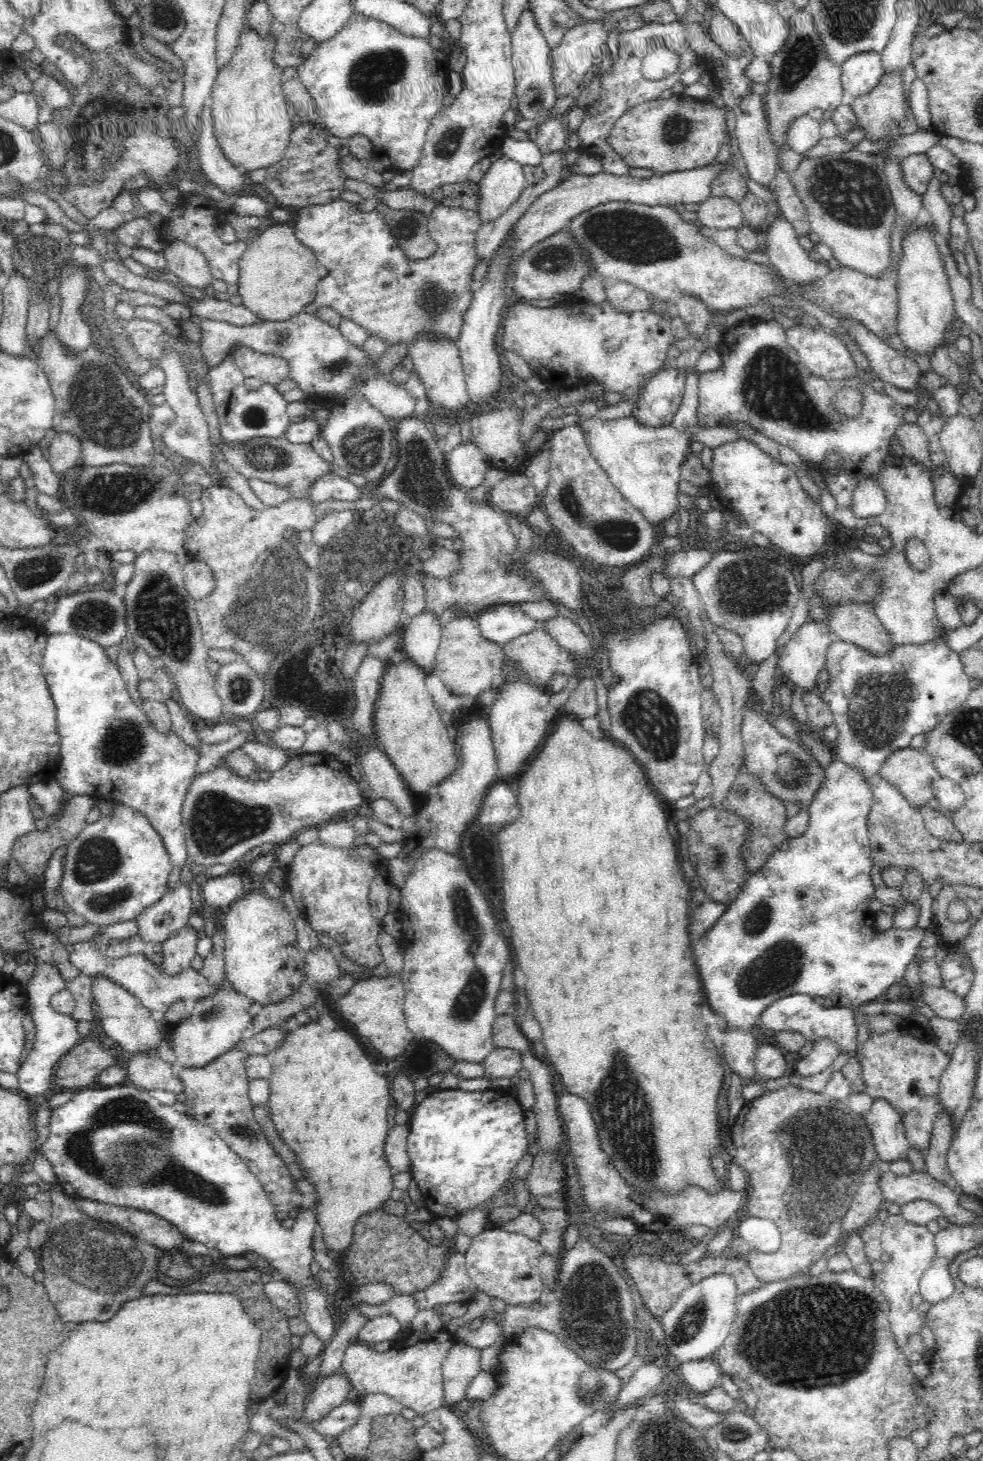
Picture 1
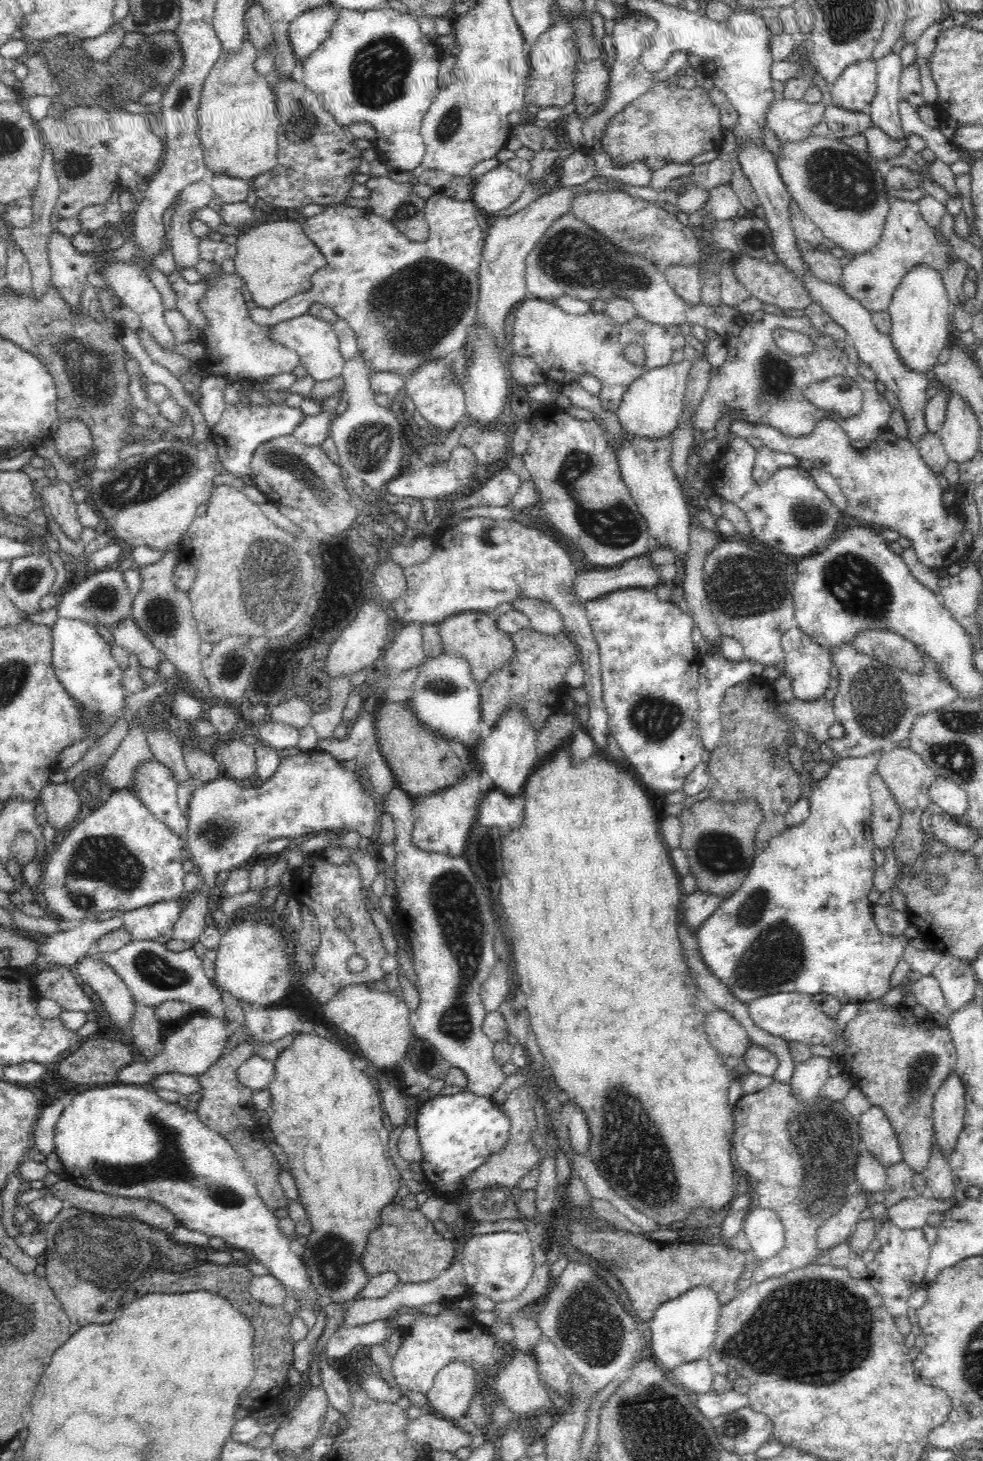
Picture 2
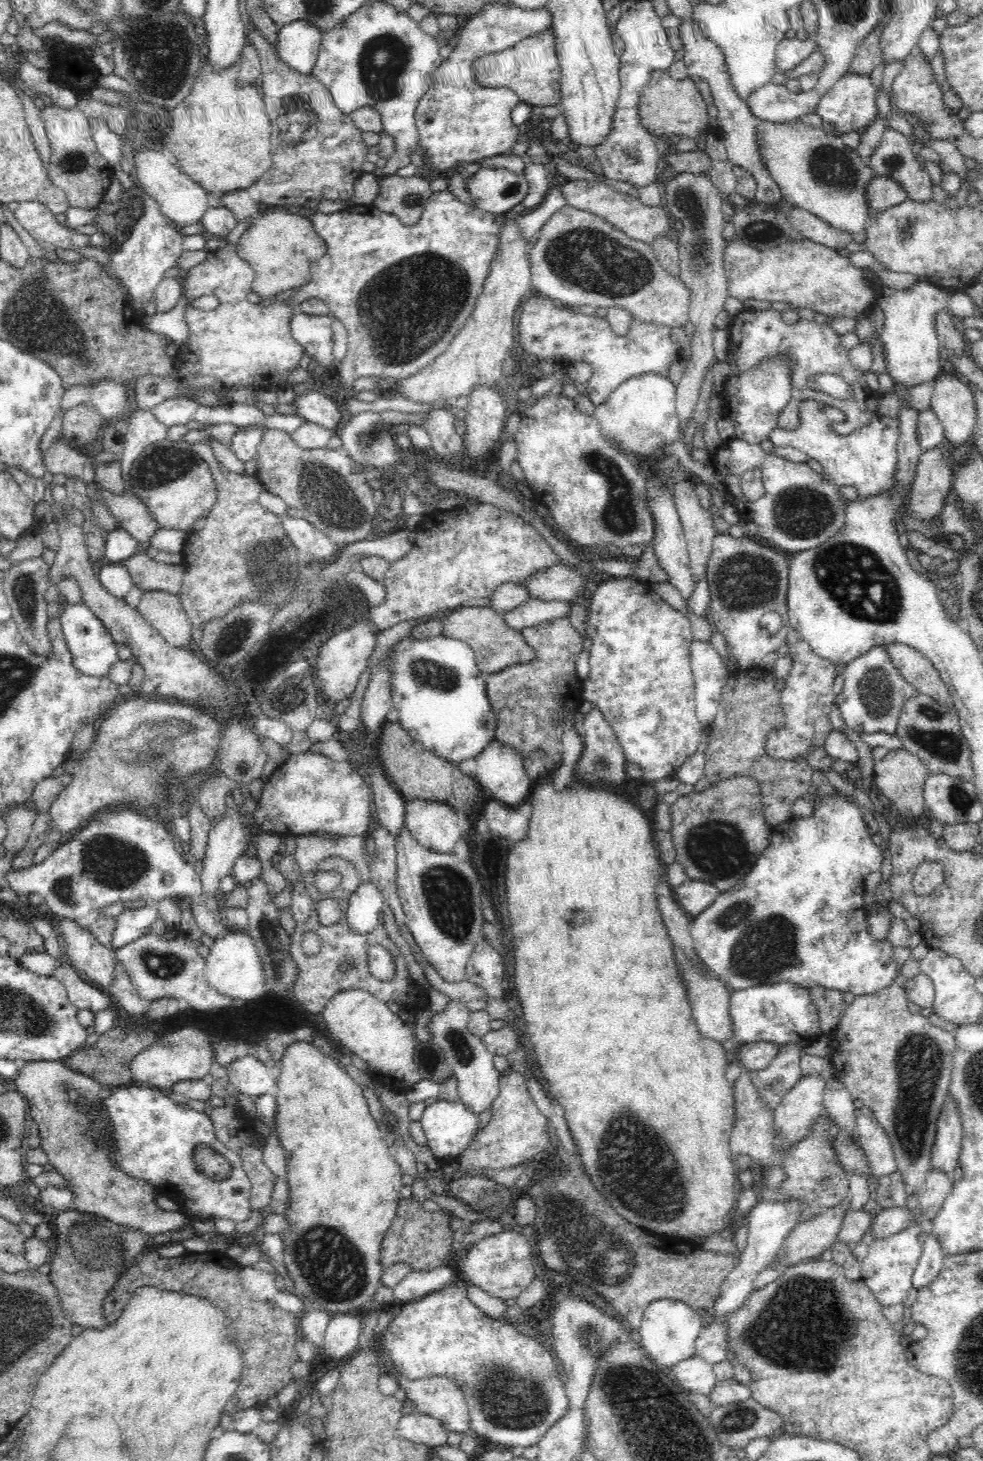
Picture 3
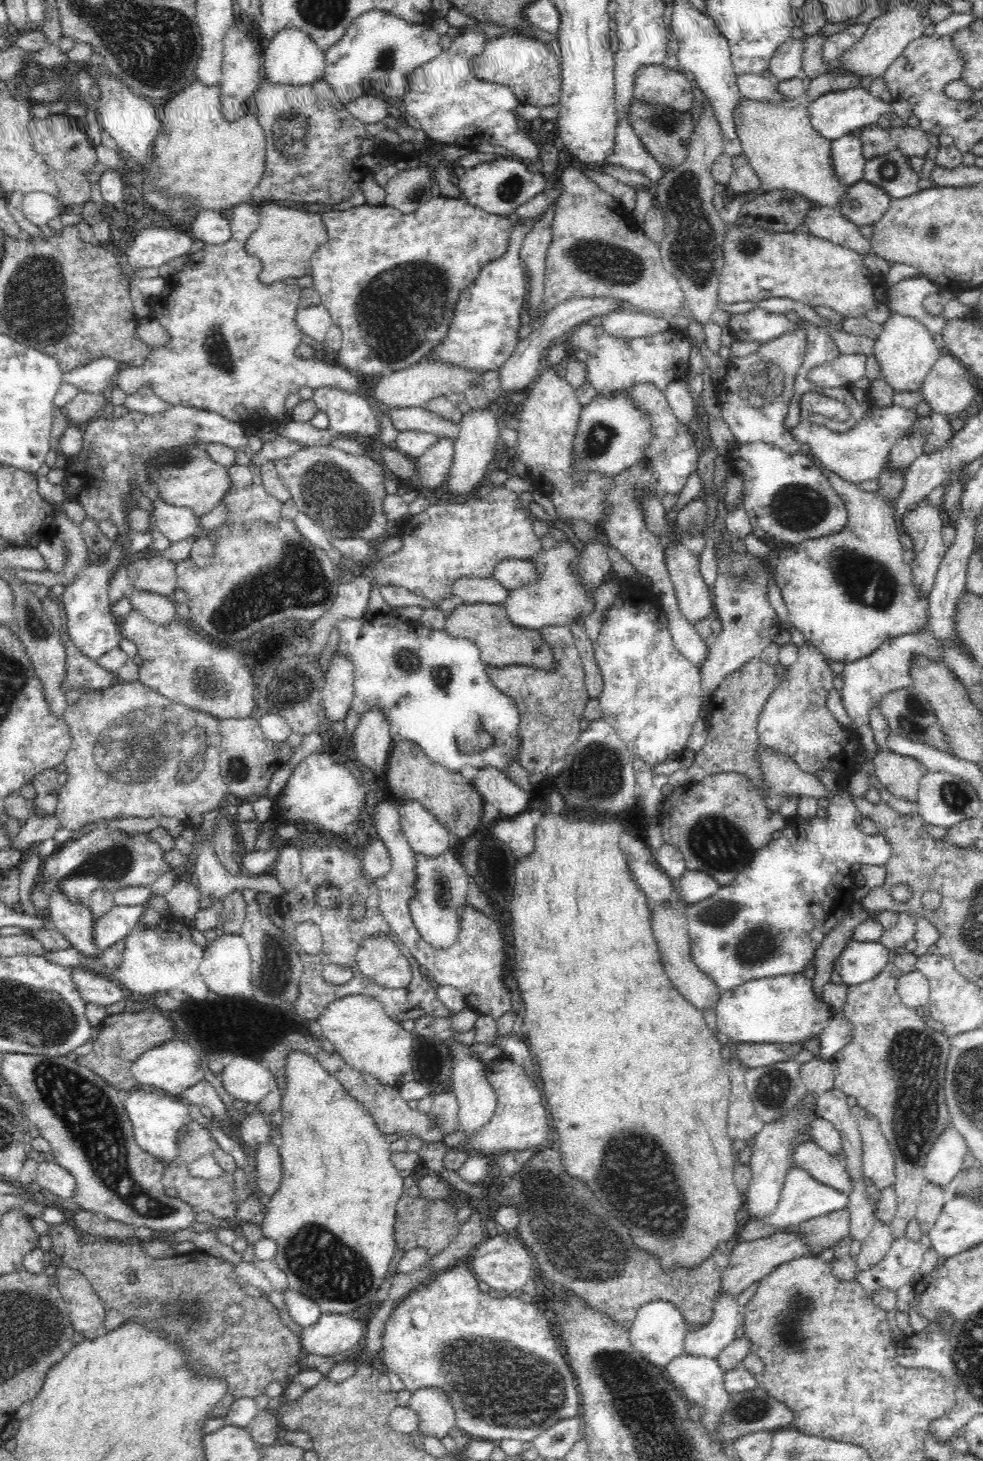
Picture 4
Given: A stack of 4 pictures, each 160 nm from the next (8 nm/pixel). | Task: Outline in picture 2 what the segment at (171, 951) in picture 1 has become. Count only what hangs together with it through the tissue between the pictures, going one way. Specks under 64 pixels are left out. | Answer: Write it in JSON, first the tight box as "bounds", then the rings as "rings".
{"bounds":[169,750,381,944],"rings":[[[312,750],[281,759],[274,774],[258,787],[245,788],[223,772],[213,781],[196,786],[187,811],[190,860],[202,882],[196,893],[184,898],[180,918],[169,931],[169,937],[197,944],[206,927],[209,892],[216,886],[219,872],[228,873],[250,865],[257,849],[278,838],[305,838],[320,831],[350,831],[375,841],[381,809],[366,794],[354,771],[344,769],[341,761],[330,753]]]}

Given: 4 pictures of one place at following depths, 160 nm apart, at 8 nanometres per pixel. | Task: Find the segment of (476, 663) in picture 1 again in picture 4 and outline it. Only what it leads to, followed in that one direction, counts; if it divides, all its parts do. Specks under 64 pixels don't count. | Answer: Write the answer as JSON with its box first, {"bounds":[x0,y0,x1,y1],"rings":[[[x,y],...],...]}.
{"bounds":[445,602,555,670],"rings":[[[458,602],[458,606],[447,615],[445,631],[454,638],[472,641],[479,648],[482,662],[486,666],[498,668],[524,665],[544,670],[552,670],[555,667],[551,646],[543,640],[540,631],[525,629],[510,623],[505,603],[466,604]]]}

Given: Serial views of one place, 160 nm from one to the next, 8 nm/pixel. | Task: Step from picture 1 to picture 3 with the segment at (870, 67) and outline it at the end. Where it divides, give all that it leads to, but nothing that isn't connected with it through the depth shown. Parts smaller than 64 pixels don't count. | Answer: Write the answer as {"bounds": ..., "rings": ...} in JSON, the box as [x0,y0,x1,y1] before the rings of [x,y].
{"bounds":[816,73,878,137],"rings":[[[846,73],[818,102],[816,114],[822,117],[825,128],[831,126],[833,134],[841,137],[842,133],[857,131],[863,126],[870,126],[878,114],[876,107],[876,87],[870,81],[870,75]]]}

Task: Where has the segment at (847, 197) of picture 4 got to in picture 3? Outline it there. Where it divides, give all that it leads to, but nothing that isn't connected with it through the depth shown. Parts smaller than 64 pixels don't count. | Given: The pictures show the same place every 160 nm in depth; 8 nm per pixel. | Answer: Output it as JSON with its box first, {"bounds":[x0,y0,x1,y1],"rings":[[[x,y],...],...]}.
{"bounds":[866,175,908,214],"rings":[[[878,175],[872,178],[866,188],[866,201],[872,214],[881,213],[906,199],[908,199],[908,193],[894,177]]]}

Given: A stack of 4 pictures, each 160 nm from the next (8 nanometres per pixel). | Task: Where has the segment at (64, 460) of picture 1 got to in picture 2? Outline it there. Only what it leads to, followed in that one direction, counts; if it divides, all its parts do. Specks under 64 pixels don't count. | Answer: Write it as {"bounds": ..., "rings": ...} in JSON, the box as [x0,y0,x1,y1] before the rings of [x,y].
{"bounds":[51,419,93,461],"rings":[[[79,419],[63,421],[51,436],[55,442],[58,456],[62,456],[67,461],[92,454],[93,438],[91,430]]]}

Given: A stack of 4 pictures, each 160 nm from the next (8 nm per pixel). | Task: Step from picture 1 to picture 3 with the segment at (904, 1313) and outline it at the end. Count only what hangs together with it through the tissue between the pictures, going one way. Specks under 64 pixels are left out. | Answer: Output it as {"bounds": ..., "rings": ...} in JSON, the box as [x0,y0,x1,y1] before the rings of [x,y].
{"bounds":[861,1223,927,1307],"rings":[[[916,1223],[906,1226],[904,1230],[888,1236],[877,1238],[870,1246],[867,1256],[861,1261],[861,1280],[870,1287],[873,1296],[884,1307],[901,1304],[912,1288],[912,1278],[920,1257],[927,1234]]]}

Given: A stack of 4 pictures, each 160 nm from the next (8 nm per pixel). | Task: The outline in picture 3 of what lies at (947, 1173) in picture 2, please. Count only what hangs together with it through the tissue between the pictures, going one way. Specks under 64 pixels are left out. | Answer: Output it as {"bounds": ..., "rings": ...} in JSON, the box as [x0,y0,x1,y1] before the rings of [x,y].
{"bounds":[919,1169,952,1221],"rings":[[[930,1169],[925,1180],[925,1190],[919,1195],[920,1218],[932,1221],[952,1189],[950,1175],[938,1169]]]}

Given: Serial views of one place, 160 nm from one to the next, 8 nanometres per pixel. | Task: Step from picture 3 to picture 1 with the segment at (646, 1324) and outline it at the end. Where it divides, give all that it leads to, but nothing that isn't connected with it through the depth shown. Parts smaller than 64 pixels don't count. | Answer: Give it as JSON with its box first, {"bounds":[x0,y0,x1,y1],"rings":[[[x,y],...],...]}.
{"bounds":[658,1273,738,1365],"rings":[[[728,1273],[713,1274],[684,1290],[677,1302],[658,1318],[666,1333],[668,1358],[672,1356],[679,1365],[709,1359],[730,1335],[738,1296],[736,1281]]]}

